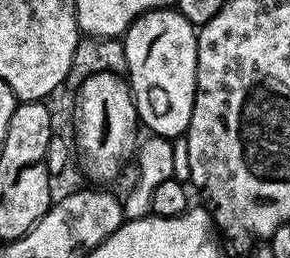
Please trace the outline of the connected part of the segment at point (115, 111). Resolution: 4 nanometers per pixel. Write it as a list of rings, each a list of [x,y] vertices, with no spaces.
[[[99,72],[95,76],[87,76],[87,80],[83,80],[83,84],[75,92],[75,98],[77,98],[77,146],[75,142],[76,161],[79,163],[80,169],[83,171],[86,179],[91,180],[91,178],[94,178],[94,180],[97,181],[94,183],[109,184],[105,182],[111,181],[112,178],[128,164],[128,162],[130,165],[131,159],[135,154],[135,147],[139,142],[139,135],[137,136],[137,130],[139,131],[139,119],[137,117],[137,105],[133,99],[133,91],[129,89],[129,83],[124,77],[122,77],[122,75],[112,74],[111,72]]]

